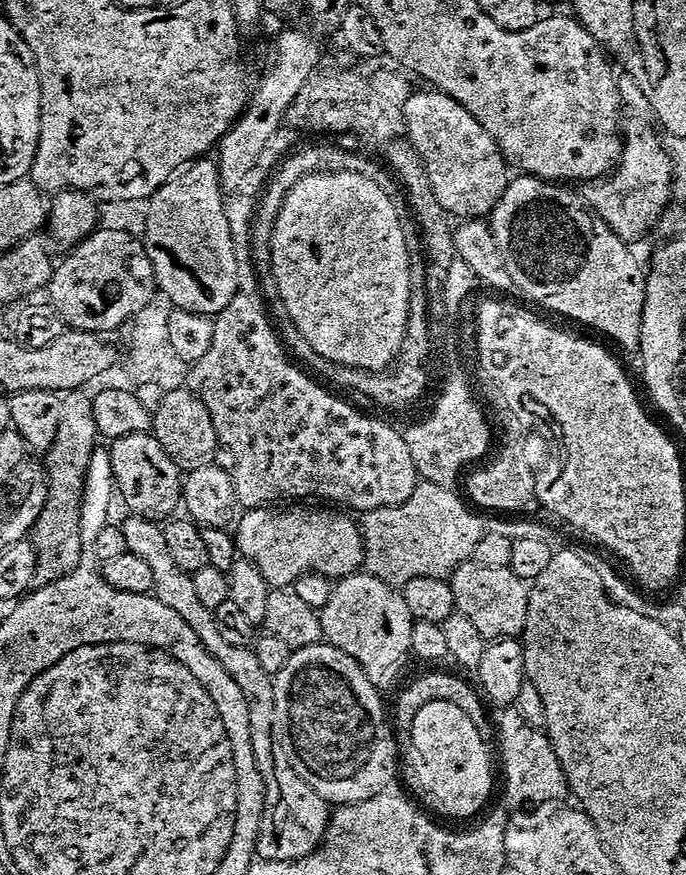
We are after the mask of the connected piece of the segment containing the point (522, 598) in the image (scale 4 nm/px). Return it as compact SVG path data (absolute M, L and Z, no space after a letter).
M465 562L451 573L450 583L454 590L457 613L470 618L485 641L511 640L524 635L530 588L514 573L512 568L495 568L475 562Z

